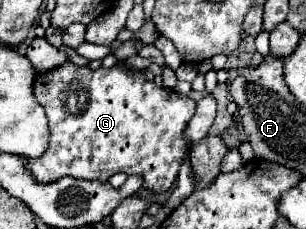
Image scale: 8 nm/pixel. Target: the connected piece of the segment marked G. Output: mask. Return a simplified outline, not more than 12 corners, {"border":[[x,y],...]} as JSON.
{"border":[[125,64],[39,72],[39,184],[165,192],[195,100]]}

